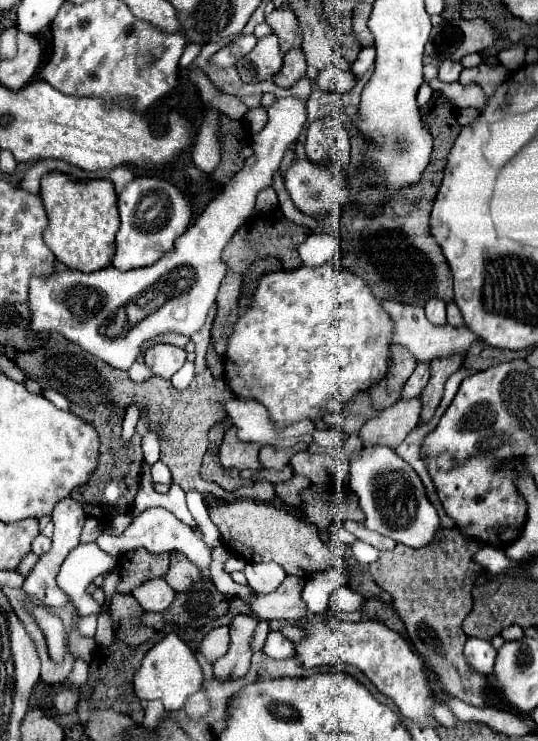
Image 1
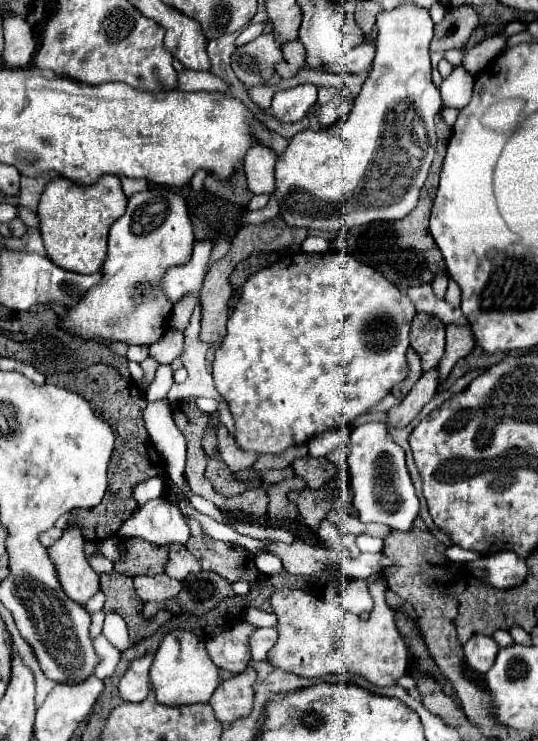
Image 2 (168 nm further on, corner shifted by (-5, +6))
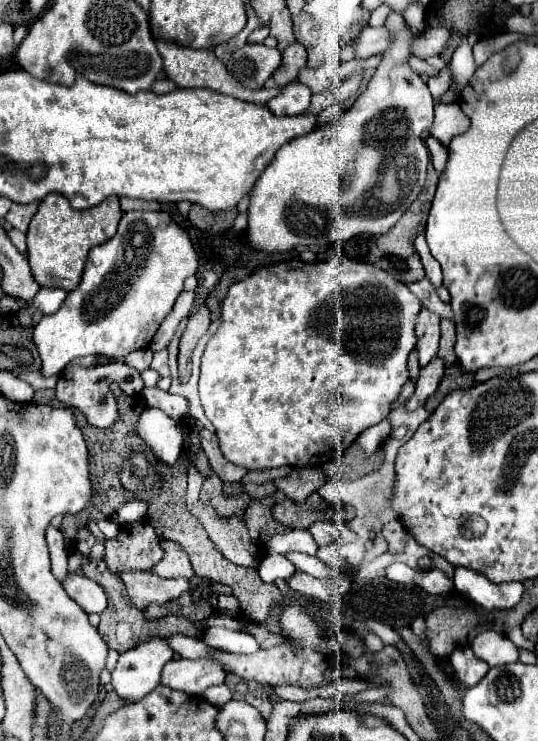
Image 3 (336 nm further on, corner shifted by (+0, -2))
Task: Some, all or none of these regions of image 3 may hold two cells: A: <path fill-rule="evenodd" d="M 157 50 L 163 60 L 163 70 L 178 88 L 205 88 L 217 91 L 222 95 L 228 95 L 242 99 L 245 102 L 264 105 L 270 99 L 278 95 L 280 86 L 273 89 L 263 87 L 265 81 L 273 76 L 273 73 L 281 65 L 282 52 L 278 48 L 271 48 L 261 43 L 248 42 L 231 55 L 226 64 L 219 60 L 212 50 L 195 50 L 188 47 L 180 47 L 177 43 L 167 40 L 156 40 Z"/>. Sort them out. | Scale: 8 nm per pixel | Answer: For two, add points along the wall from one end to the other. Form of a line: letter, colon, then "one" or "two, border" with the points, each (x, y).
A: two, border (226, 64), (226, 70), (240, 84), (251, 89), (262, 87)

